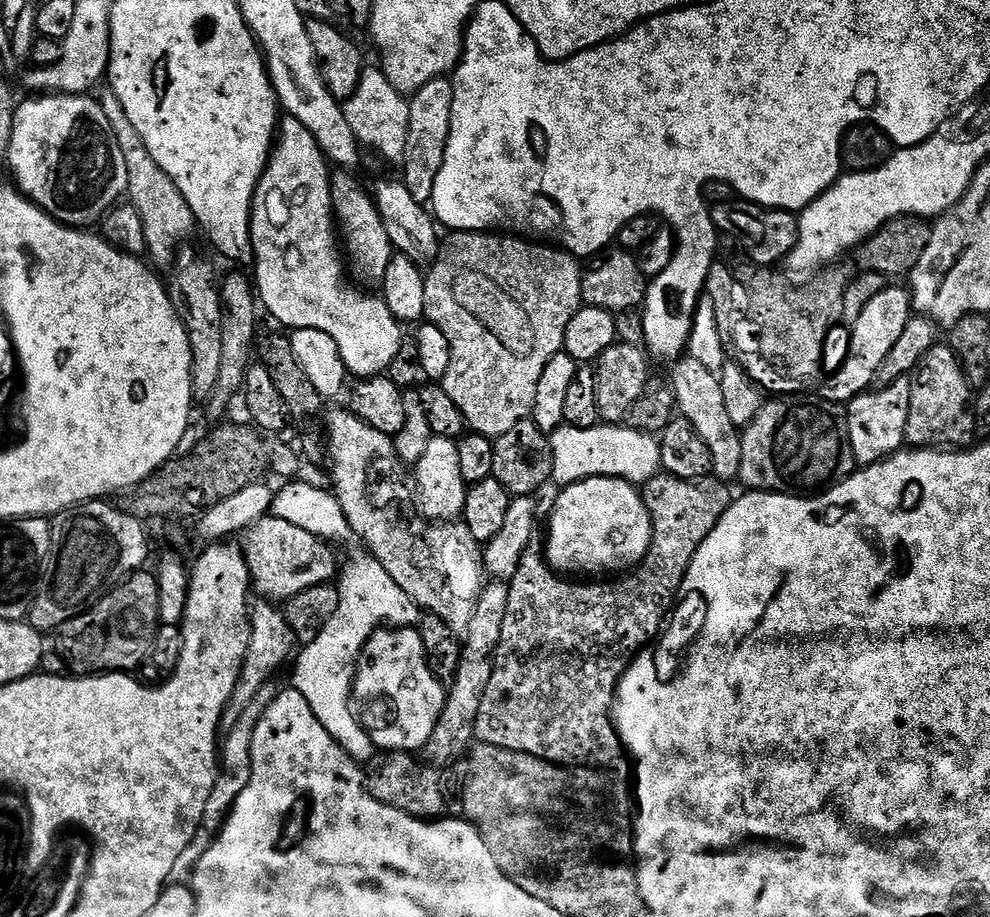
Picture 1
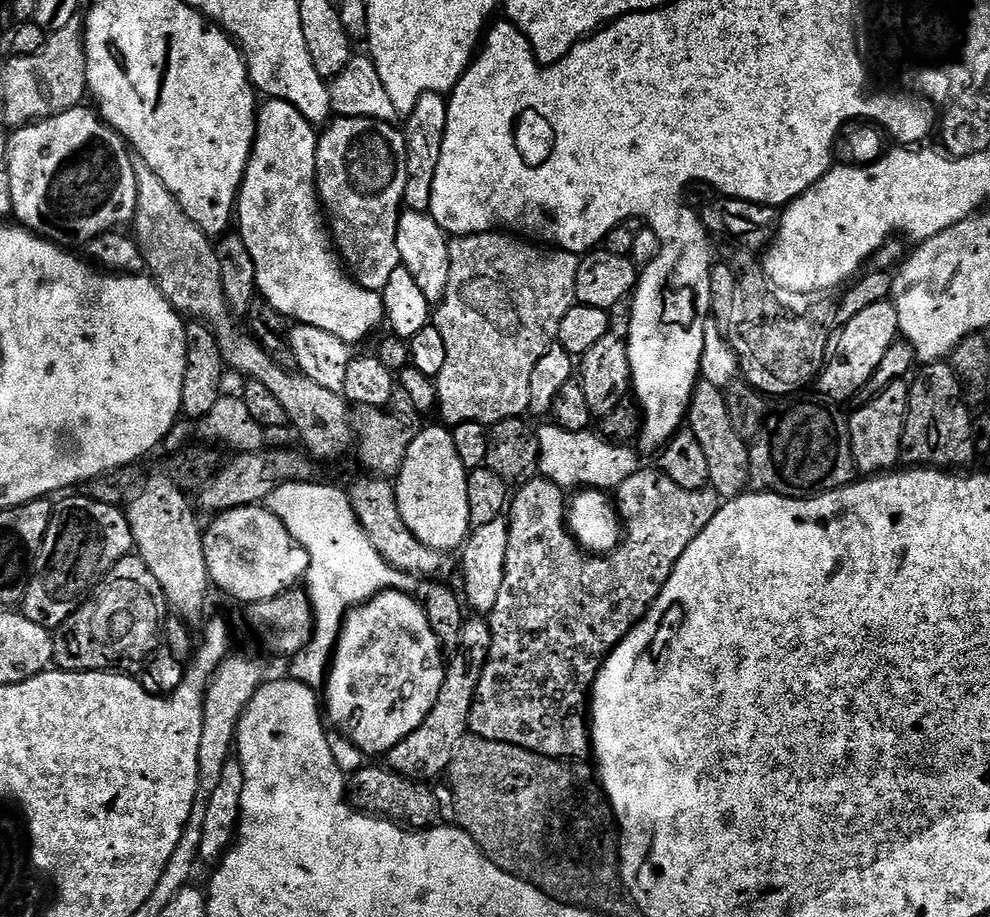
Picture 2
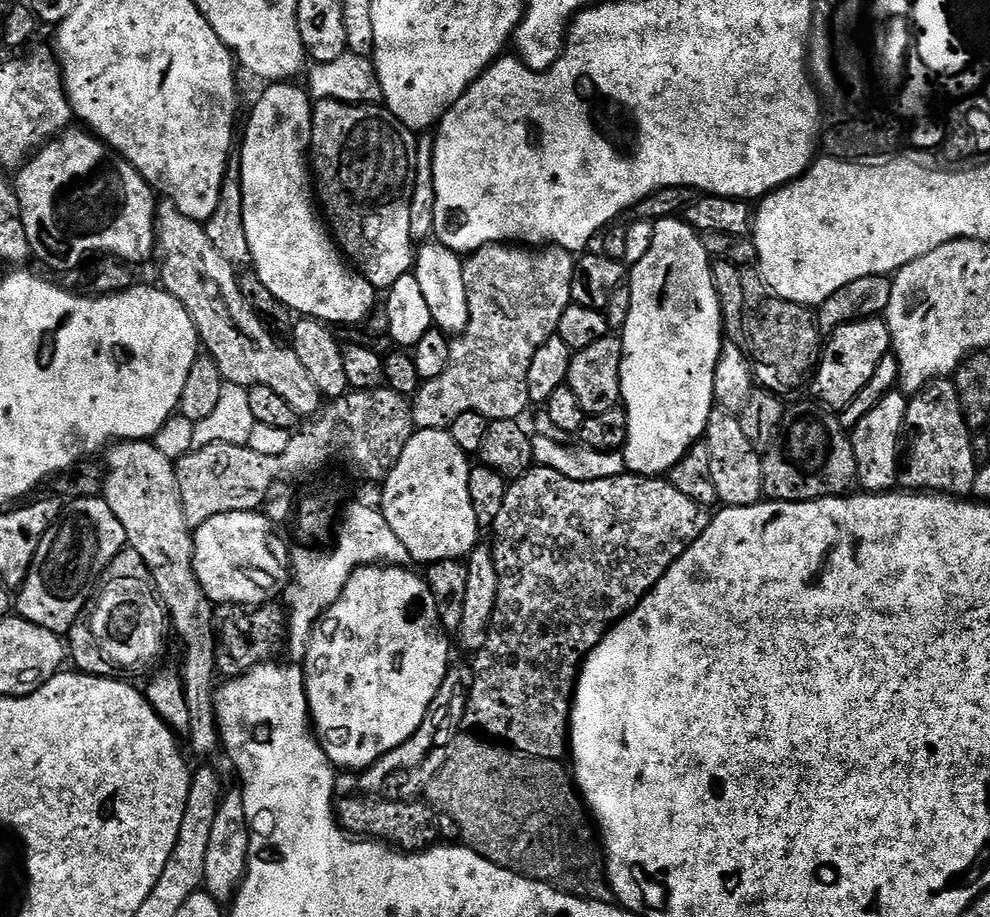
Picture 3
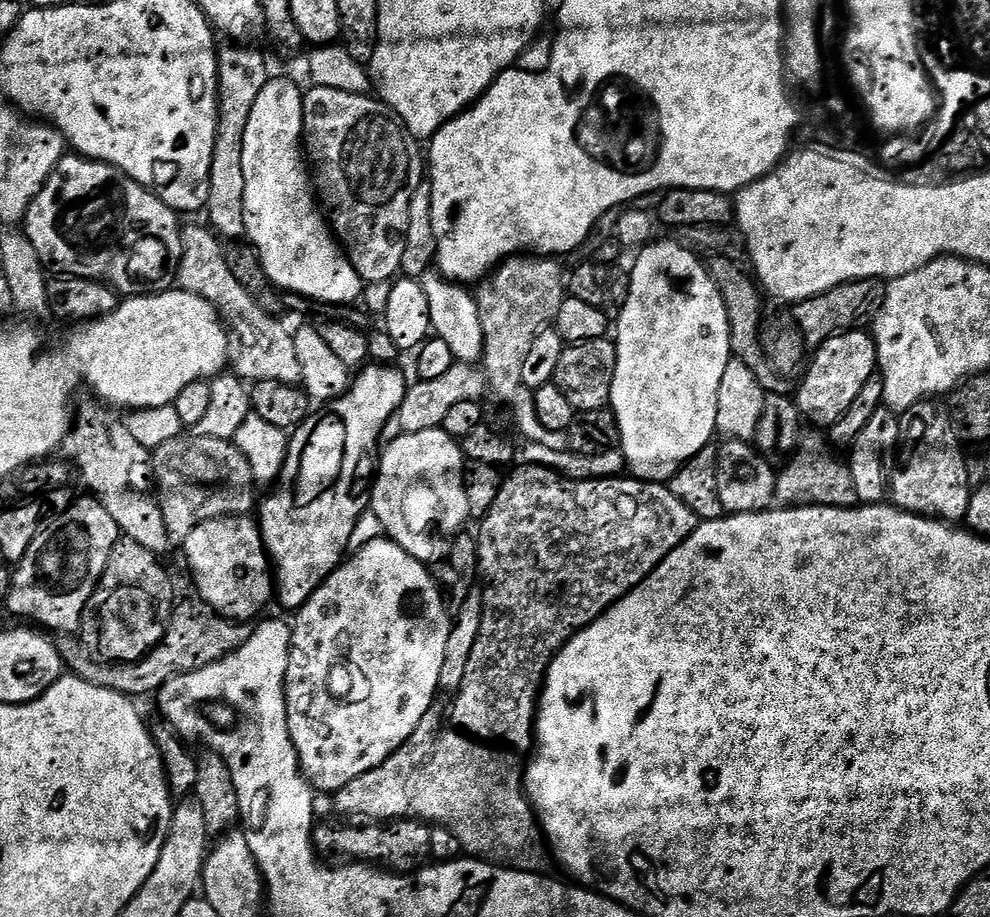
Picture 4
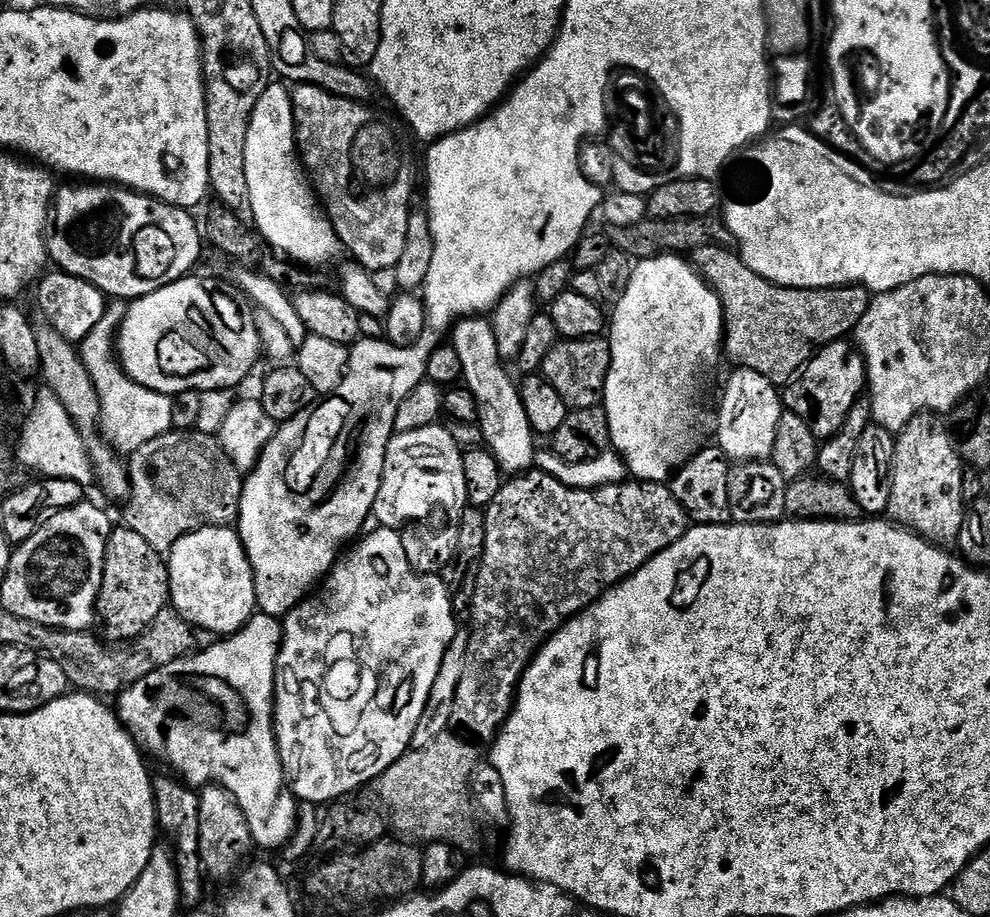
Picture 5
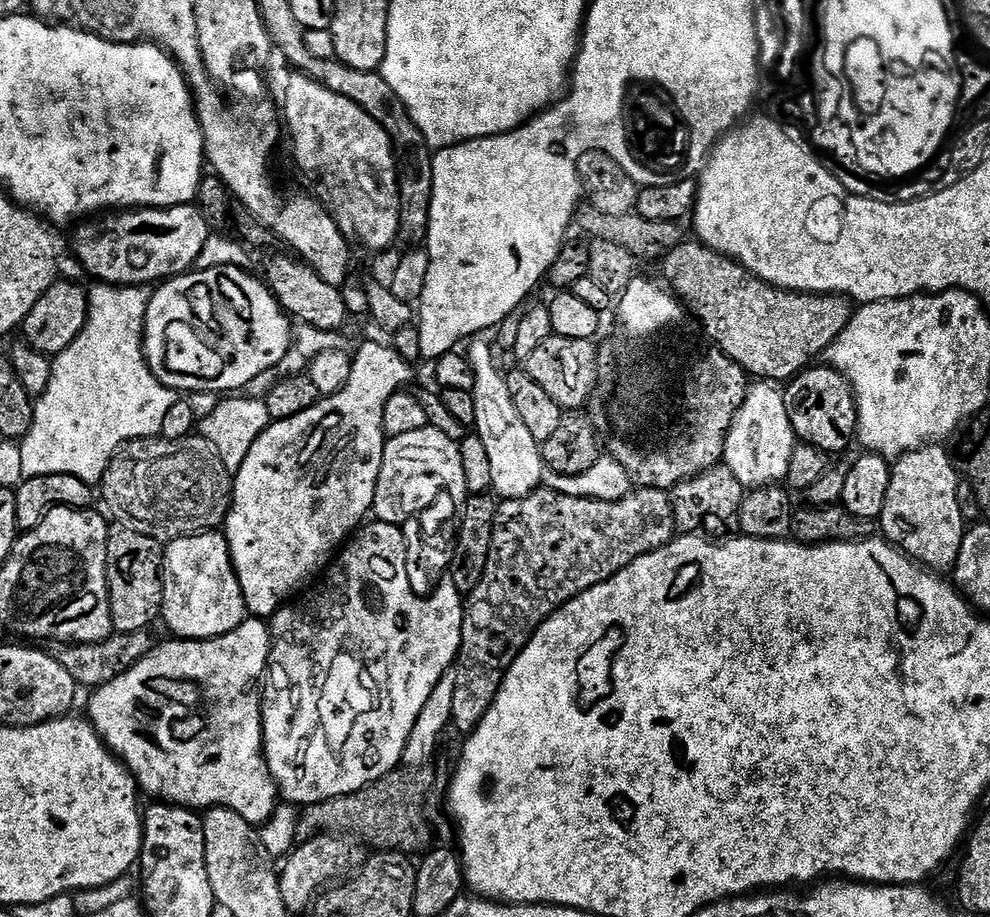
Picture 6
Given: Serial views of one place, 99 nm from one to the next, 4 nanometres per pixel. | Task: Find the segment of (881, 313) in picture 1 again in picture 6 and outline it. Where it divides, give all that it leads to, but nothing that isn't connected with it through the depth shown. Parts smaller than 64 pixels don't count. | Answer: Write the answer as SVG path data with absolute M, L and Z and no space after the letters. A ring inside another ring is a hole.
M809 366L787 381L783 389L786 414L790 414L790 426L796 432L797 441L835 454L857 435L856 396L852 393L852 383L837 368L816 367Z

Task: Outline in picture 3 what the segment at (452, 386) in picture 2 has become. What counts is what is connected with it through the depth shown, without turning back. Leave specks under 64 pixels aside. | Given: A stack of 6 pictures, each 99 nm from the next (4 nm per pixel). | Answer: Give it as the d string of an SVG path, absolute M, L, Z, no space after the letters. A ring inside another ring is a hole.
M488 244L485 248L479 248L477 252L471 253L464 260L464 277L466 278L466 302L470 306L470 318L466 330L459 333L452 340L452 349L450 350L450 362L446 366L446 370L438 378L433 380L425 380L420 385L420 389L415 396L411 397L412 406L412 422L417 429L422 428L442 428L447 430L452 424L454 418L458 418L458 414L482 414L490 420L520 420L523 412L530 408L528 391L526 390L526 374L530 371L530 362L534 358L534 354L538 351L538 346L542 346L542 342L546 342L546 338L556 335L556 327L562 314L572 303L572 283L574 282L574 266L576 260L573 253L568 252L565 248L553 248L551 246L513 246L507 244Z

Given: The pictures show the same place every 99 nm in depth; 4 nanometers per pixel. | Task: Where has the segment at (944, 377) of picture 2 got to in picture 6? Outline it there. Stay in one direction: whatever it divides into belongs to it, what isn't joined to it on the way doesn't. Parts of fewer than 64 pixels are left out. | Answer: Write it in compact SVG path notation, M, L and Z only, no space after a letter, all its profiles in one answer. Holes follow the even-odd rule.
M936 442L921 444L919 448L904 453L891 465L890 490L886 490L886 506L882 506L882 514L878 521L879 531L880 528L884 531L881 532L883 539L929 570L955 568L958 550L962 550L962 538L966 527L961 511L958 510L958 486L962 477L952 463L949 449L940 447L944 446Z

